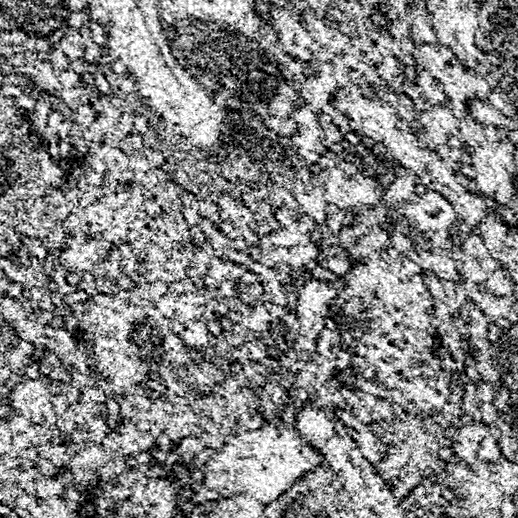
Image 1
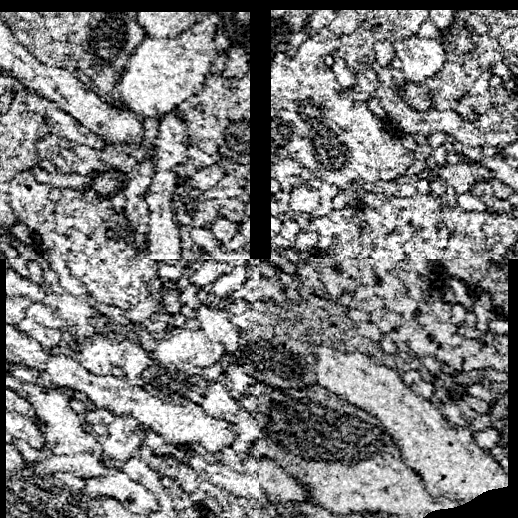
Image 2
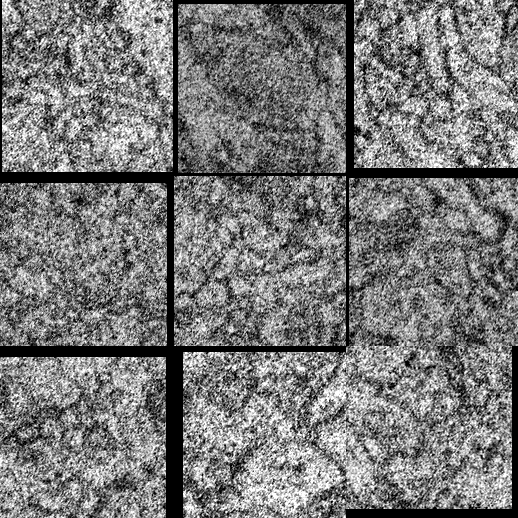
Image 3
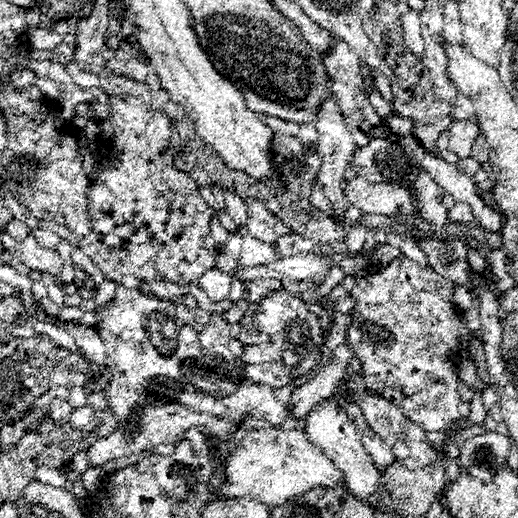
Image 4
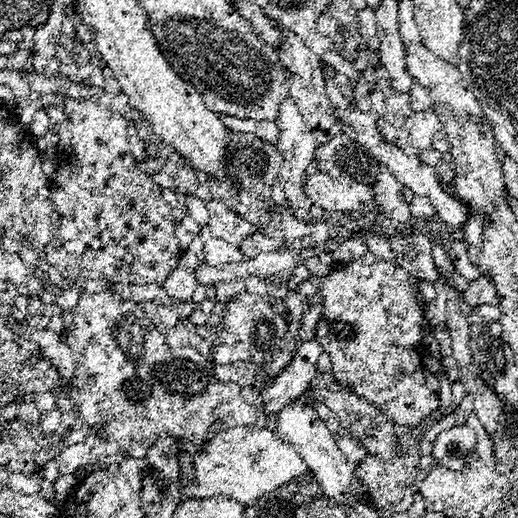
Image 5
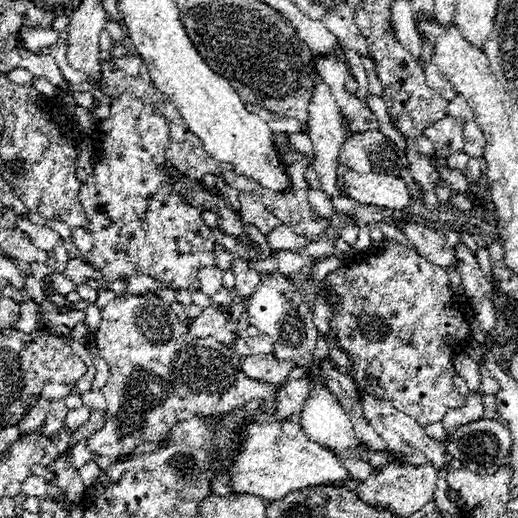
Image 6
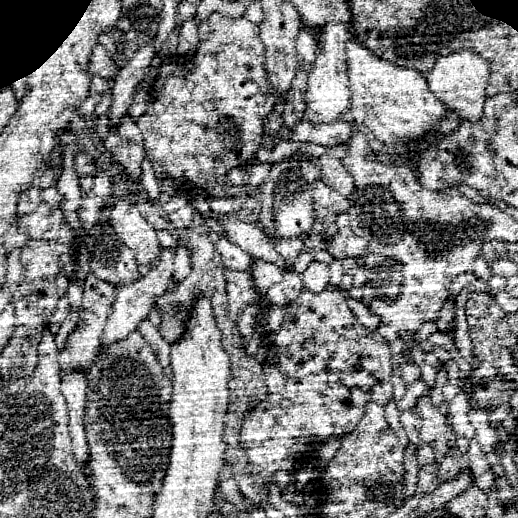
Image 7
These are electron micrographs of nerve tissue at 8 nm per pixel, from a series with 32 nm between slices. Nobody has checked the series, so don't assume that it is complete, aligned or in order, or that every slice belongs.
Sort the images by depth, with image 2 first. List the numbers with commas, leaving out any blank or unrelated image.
2, 1, 3, 5, 4, 7, 6

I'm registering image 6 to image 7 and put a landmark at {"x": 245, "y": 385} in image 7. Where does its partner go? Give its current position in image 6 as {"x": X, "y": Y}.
{"x": 189, "y": 151}

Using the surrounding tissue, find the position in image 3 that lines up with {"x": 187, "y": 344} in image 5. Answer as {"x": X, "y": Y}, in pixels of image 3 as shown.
{"x": 229, "y": 358}

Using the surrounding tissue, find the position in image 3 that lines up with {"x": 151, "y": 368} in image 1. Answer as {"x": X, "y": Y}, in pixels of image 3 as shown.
{"x": 156, "y": 387}

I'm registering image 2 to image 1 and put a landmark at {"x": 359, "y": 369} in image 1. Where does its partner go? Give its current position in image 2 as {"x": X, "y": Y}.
{"x": 101, "y": 195}

